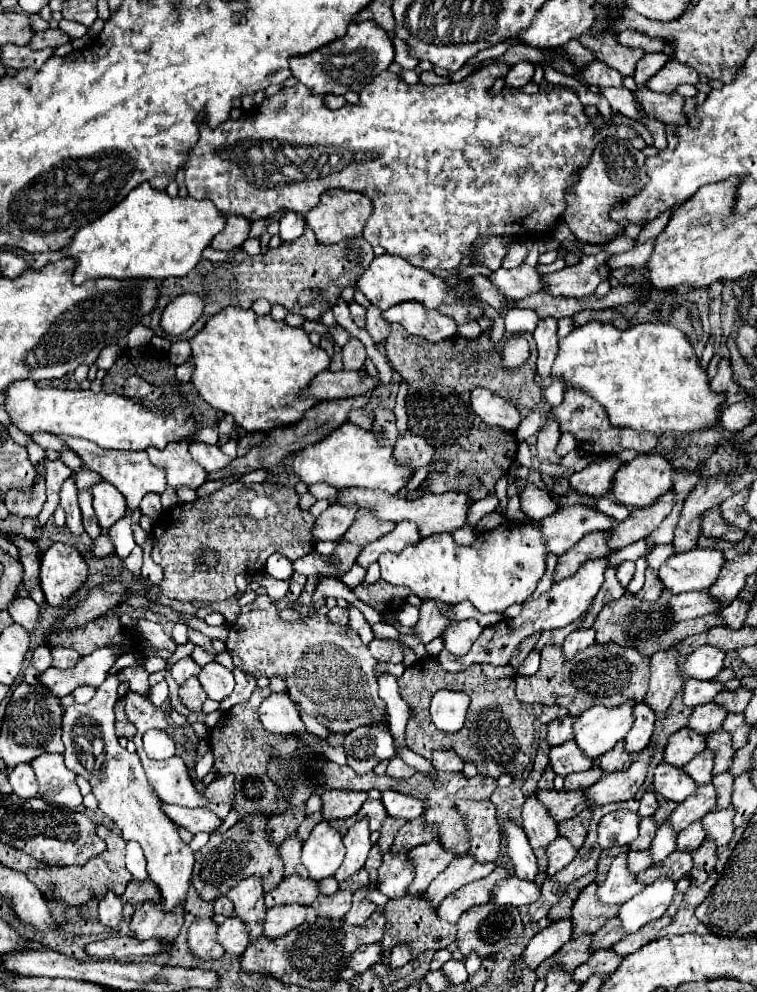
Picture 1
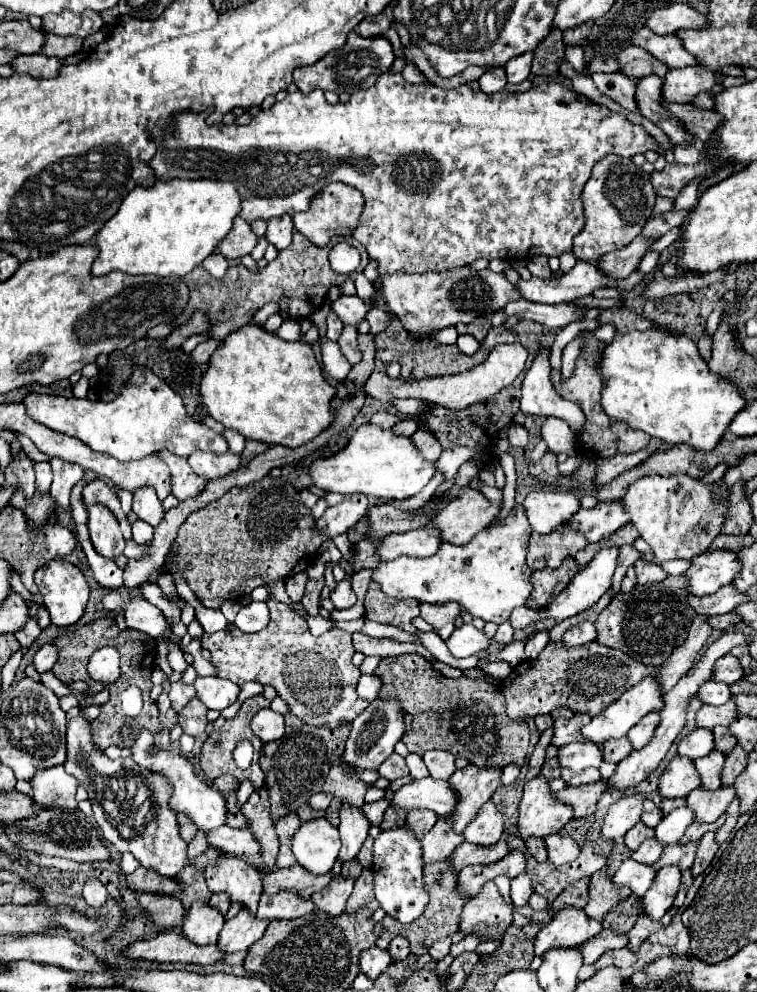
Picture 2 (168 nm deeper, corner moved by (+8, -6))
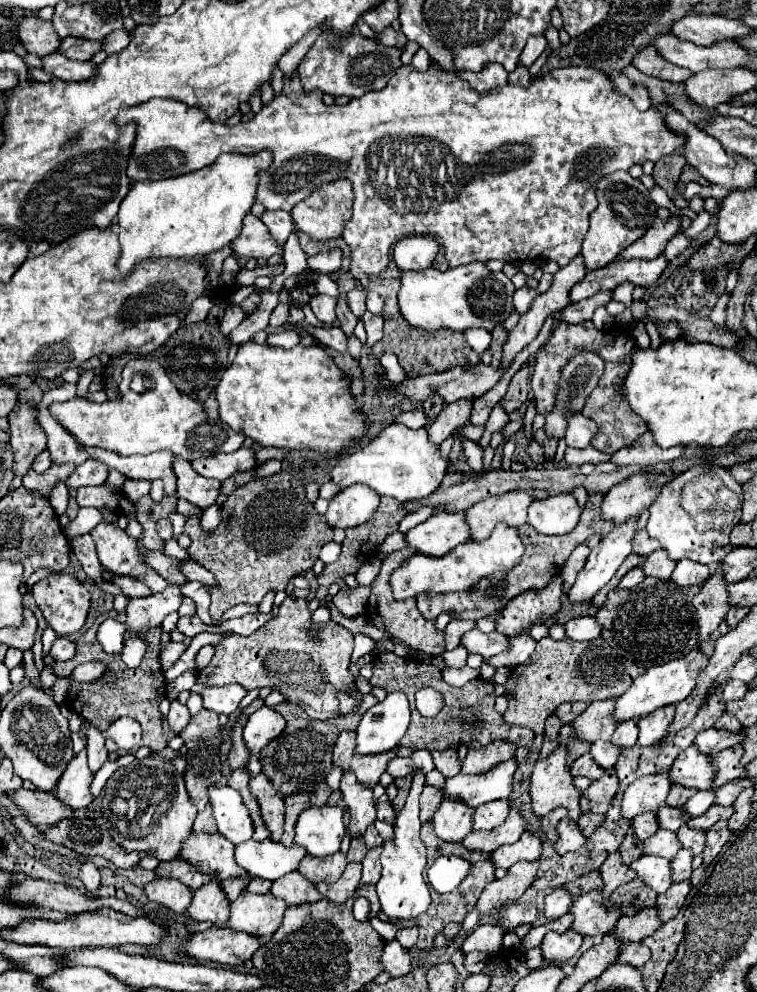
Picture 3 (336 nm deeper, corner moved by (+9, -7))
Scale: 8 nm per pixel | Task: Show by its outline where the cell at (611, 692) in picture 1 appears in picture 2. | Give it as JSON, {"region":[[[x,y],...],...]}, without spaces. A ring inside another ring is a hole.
{"region":[[[551,640],[535,660],[521,662],[503,680],[503,692],[507,698],[505,712],[513,720],[527,720],[535,718],[537,714],[549,714],[551,710],[567,706],[573,712],[597,716],[625,690],[641,682],[647,672],[647,666],[641,666],[641,662],[629,658],[621,650],[613,650],[597,642],[567,648],[563,642]]]}

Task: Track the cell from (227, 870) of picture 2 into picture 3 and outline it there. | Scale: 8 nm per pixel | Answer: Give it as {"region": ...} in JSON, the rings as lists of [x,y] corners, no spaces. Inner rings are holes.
{"region":[[[190,835],[180,853],[182,859],[188,859],[202,873],[212,875],[218,881],[230,877],[248,877],[248,871],[238,867],[234,859],[234,845],[222,835]]]}

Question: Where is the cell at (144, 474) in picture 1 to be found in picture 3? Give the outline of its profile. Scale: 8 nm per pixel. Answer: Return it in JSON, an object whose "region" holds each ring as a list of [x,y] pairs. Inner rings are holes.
{"region":[[[84,447],[90,459],[96,459],[104,463],[108,469],[120,471],[128,479],[144,479],[144,481],[164,481],[164,491],[166,495],[176,493],[176,475],[172,471],[172,461],[174,455],[170,451],[158,451],[150,455],[132,455],[132,457],[122,457],[112,451],[96,449],[96,447]]]}

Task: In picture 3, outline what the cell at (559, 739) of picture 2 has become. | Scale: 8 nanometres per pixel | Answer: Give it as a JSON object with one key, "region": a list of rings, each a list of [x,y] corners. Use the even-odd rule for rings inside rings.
{"region":[[[616,699],[590,703],[590,707],[572,721],[572,735],[588,743],[598,739],[608,741],[616,729],[616,723],[612,723],[612,717],[610,717],[614,711],[614,701]]]}

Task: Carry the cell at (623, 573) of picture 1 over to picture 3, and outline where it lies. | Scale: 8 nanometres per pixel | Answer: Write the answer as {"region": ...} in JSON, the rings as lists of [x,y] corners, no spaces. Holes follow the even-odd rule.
{"region":[[[634,567],[634,569],[630,569],[624,577],[622,577],[622,581],[620,581],[620,589],[632,589],[632,587],[636,587],[640,581],[644,579],[644,573],[642,573],[642,569],[640,567]]]}

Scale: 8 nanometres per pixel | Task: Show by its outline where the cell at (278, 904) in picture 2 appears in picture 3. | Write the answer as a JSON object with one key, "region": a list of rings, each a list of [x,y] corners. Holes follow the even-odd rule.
{"region":[[[292,871],[272,883],[270,889],[272,895],[284,899],[288,905],[304,905],[304,903],[316,903],[322,899],[322,895],[316,891],[316,887],[304,879],[298,871]]]}

